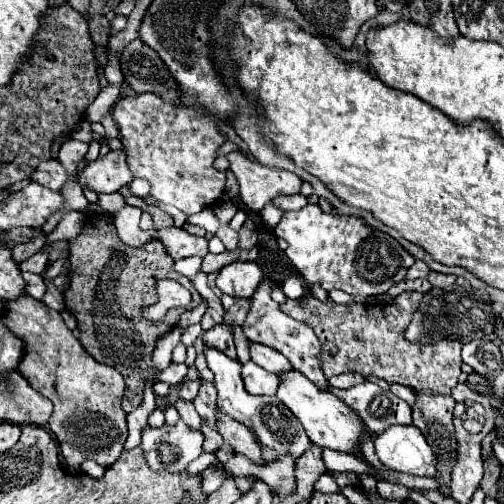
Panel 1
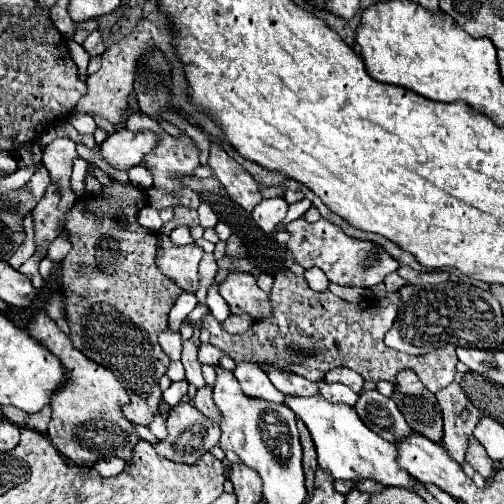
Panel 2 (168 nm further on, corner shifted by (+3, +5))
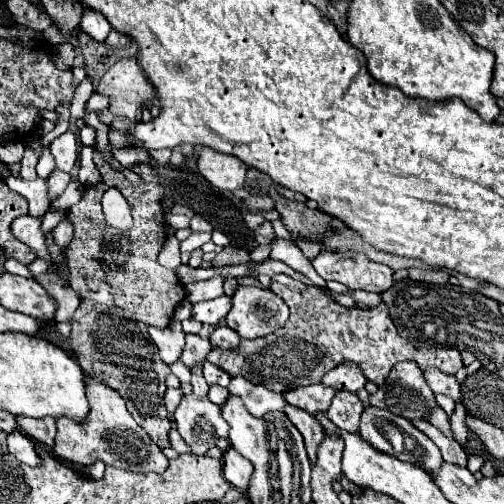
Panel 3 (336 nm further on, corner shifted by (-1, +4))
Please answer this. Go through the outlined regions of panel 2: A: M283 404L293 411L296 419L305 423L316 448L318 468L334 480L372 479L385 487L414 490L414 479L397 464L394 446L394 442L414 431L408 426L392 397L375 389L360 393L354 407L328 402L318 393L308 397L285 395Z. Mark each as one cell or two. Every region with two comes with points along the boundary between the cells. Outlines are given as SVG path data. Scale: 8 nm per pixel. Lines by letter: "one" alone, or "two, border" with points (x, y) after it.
A: two, border (354, 406), (354, 410), (360, 419), (370, 429), (385, 440), (393, 443)

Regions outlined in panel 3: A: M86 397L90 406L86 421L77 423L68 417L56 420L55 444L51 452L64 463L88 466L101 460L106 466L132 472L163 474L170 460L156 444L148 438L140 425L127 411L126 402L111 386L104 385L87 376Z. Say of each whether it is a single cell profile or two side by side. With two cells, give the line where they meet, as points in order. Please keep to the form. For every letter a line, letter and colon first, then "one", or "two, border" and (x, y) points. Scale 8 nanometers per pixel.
A: one

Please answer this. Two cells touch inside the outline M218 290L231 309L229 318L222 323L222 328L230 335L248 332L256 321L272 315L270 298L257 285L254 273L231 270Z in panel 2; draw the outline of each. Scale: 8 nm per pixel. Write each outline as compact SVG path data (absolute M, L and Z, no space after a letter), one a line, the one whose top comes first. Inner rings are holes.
M231 270L218 285L218 290L231 309L231 314L246 313L256 321L272 315L269 296L257 285L256 274Z
M246 313L240 315L230 314L229 318L222 323L222 328L224 328L224 330L230 335L241 335L244 332L248 332L255 323L256 320L250 315L246 315Z

